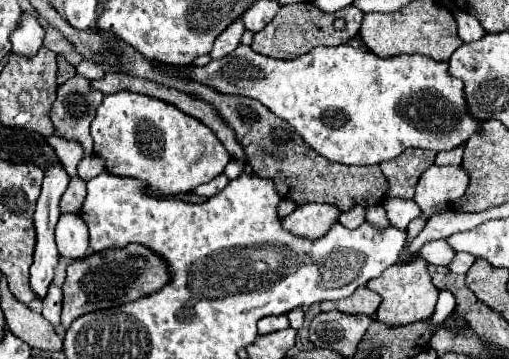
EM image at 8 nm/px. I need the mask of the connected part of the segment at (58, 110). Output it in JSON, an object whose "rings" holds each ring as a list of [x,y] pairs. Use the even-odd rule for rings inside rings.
{"rings":[[[75,74],[65,84],[59,86],[57,98],[53,102],[51,120],[57,132],[67,140],[77,140],[85,156],[93,154],[93,140],[89,134],[89,124],[95,116],[97,106],[101,104],[103,94],[93,90],[89,80]]]}

